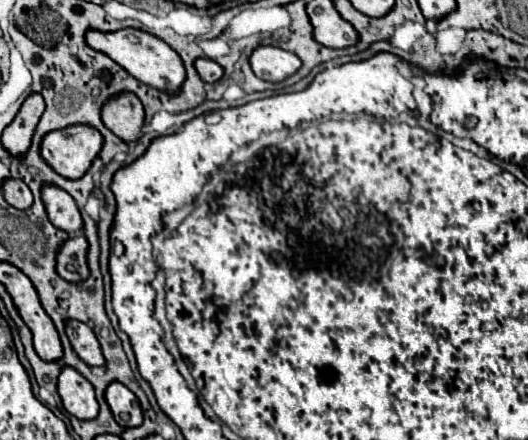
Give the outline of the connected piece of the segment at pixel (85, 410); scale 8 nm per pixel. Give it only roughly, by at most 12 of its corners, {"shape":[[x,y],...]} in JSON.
{"shape":[[77,370],[59,374],[63,406],[79,420],[97,418],[95,388]]}

